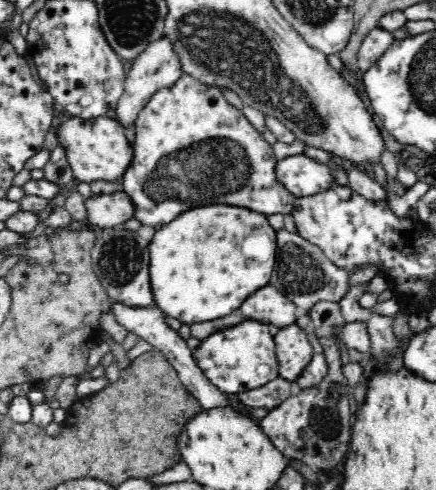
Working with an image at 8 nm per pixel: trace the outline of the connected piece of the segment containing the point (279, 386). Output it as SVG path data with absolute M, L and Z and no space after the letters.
M278 377L265 384L262 388L236 394L229 394L229 398L236 398L242 406L247 408L276 408L283 400L290 398L290 383Z

